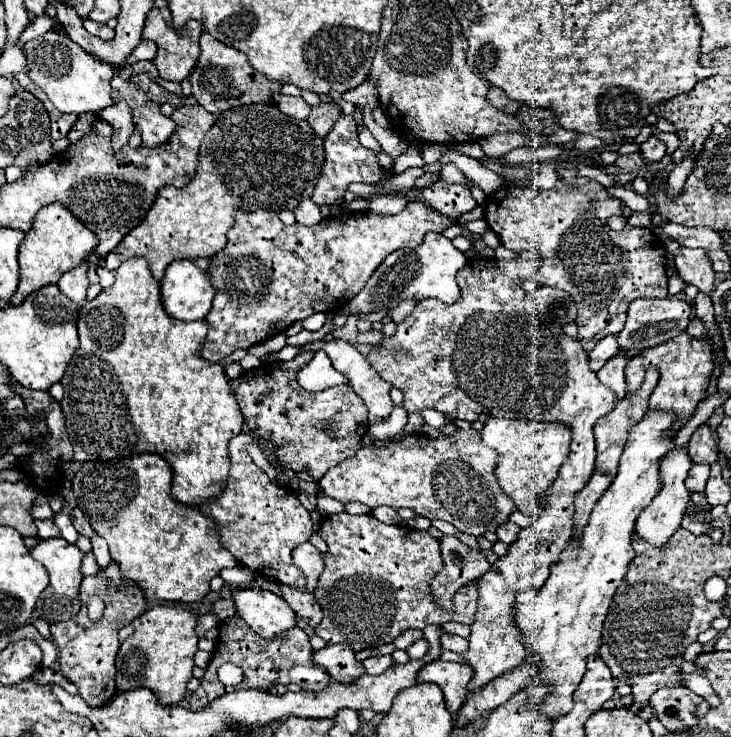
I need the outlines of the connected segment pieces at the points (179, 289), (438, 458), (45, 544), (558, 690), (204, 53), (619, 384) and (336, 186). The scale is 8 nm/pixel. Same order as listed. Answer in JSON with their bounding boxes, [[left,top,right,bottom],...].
[[161,259,217,321],[317,429,517,537],[31,537,83,623],[511,413,675,721],[189,31,281,115],[597,349,631,399],[313,115,383,207]]

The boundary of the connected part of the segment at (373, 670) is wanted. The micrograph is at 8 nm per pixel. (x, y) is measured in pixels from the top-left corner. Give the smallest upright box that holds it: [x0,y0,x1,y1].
[363,655,393,675]

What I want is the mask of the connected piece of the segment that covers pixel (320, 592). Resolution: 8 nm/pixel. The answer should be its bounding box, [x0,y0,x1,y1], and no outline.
[313,513,477,651]

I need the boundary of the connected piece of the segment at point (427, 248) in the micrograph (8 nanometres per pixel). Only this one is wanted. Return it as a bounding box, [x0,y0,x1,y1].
[343,233,467,315]

